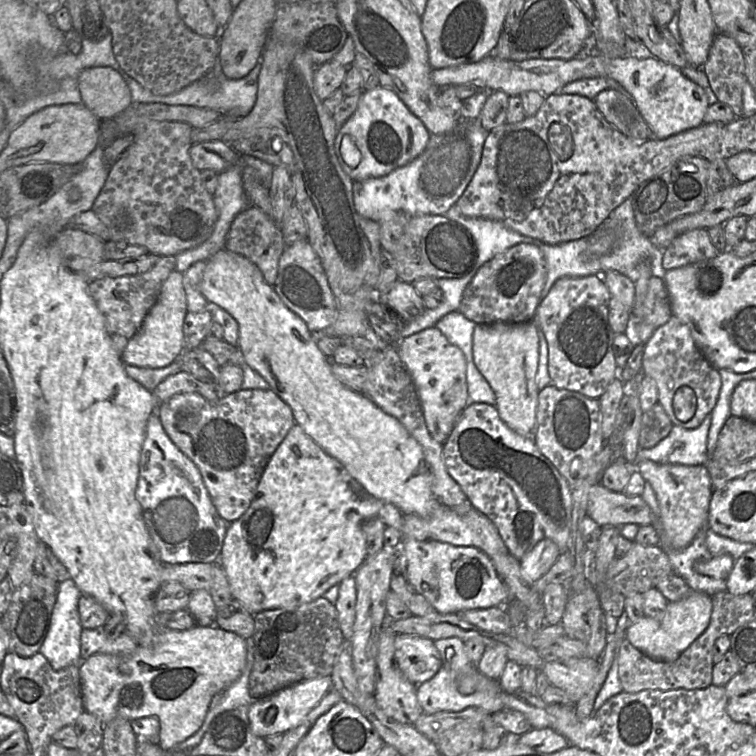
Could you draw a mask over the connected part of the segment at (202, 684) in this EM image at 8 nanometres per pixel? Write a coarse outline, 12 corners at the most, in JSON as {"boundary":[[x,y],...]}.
{"boundary":[[166,627],[82,660],[103,724],[154,716],[173,750],[240,677],[245,639]]}

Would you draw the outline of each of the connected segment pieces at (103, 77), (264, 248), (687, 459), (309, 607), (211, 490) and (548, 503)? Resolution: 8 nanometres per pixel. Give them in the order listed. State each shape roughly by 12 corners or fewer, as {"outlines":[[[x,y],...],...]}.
{"outlines":[[[108,66],[82,70],[81,103],[100,121],[132,103]],[[250,205],[234,218],[224,248],[275,284],[286,244],[272,217]],[[712,422],[695,429],[673,426],[636,460],[704,466]],[[324,597],[254,620],[255,700],[331,675],[345,646]],[[272,390],[215,403],[178,393],[158,415],[219,515],[249,508],[294,426]],[[495,405],[443,444],[449,475],[520,560],[571,548],[570,485]]]}

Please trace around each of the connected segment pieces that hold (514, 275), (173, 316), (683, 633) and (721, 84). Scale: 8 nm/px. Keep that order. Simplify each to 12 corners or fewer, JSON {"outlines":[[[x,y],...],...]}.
{"outlines":[[[517,244],[482,265],[459,311],[476,324],[531,321],[547,264]],[[173,271],[123,363],[164,368],[184,351],[183,274]],[[692,590],[662,618],[630,623],[625,638],[673,662],[706,630],[711,596]],[[717,33],[702,69],[717,100],[743,115],[743,50]]]}

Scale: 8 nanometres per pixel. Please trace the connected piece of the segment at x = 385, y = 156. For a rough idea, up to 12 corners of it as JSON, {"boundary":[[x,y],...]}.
{"boundary":[[363,90],[334,147],[353,181],[382,177],[430,132],[398,95]]}

